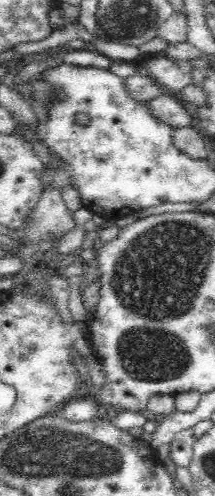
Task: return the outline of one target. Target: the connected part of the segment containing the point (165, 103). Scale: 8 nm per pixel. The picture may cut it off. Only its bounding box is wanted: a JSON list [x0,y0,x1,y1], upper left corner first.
[142,95,192,129]

